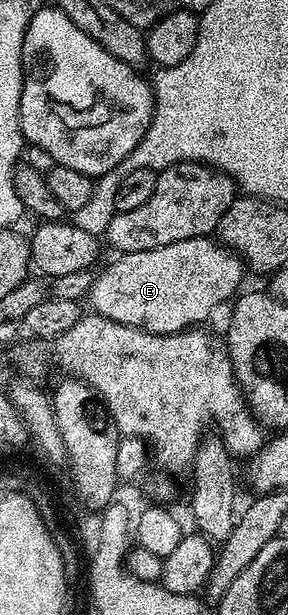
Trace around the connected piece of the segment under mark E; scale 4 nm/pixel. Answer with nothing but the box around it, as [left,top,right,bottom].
[87,236,246,336]

